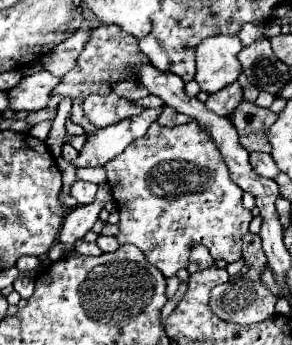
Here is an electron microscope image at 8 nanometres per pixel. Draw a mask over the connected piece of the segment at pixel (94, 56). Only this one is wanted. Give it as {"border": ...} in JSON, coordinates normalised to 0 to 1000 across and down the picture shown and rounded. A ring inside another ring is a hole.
{"border":[[[329,75],[315,87],[315,110],[308,122],[295,128],[288,151],[274,157],[267,168],[267,186],[212,226],[212,243],[192,249],[192,272],[178,278],[171,290],[171,307],[158,307],[151,319],[130,319],[130,325],[110,325],[96,330],[96,359],[130,359],[158,342],[185,342],[192,336],[192,313],[199,313],[199,296],[219,284],[219,278],[240,278],[247,290],[253,284],[274,284],[288,290],[301,272],[329,267],[329,272],[377,272],[377,249],[384,238],[404,238],[404,232],[438,232],[438,214],[425,214],[432,191],[459,191],[459,186],[479,186],[479,180],[514,180],[500,157],[479,151],[473,139],[473,116],[452,110],[438,93],[411,87],[404,75]]]}

